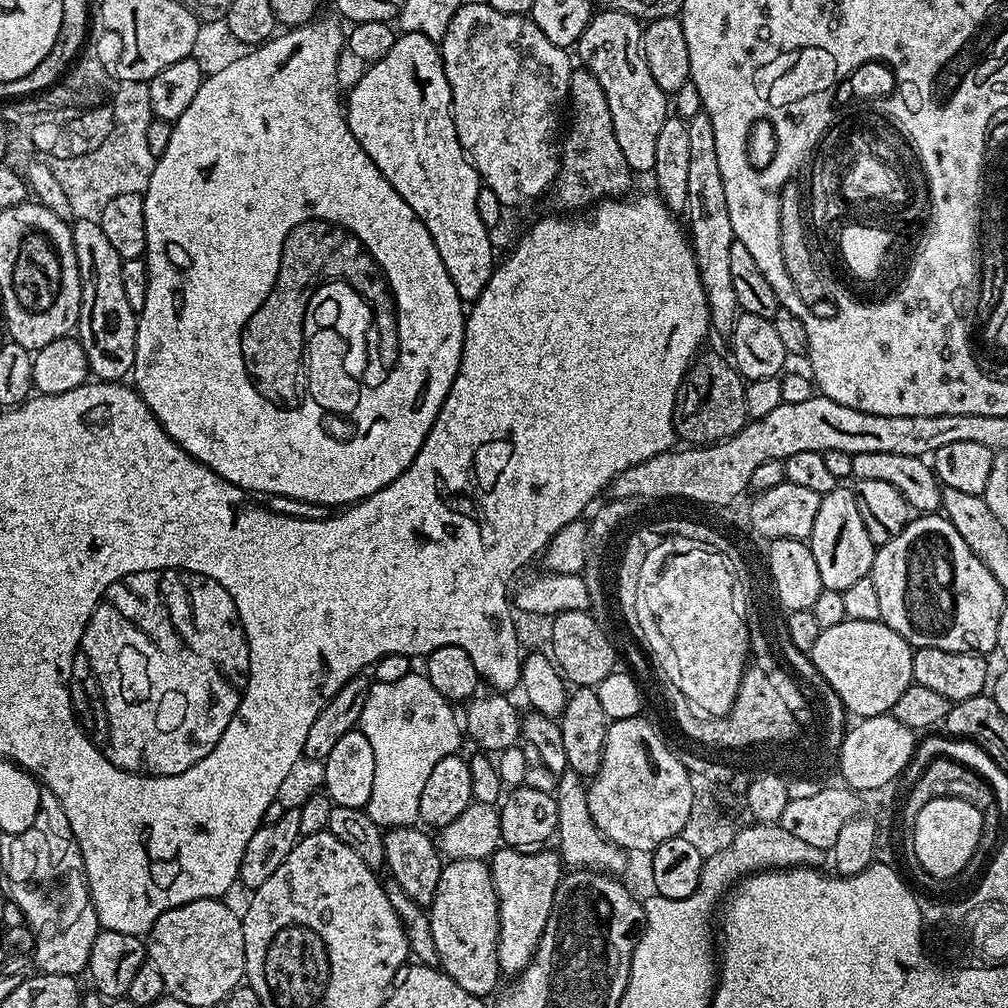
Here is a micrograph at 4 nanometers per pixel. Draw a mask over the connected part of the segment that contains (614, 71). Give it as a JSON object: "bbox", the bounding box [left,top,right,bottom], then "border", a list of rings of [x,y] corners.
{"bbox":[574,11,670,174],"border":[[[597,11],[574,48],[575,51],[588,56],[587,71],[592,72],[594,78],[598,78],[598,86],[602,86],[602,94],[606,94],[606,106],[610,106],[610,118],[614,122],[614,138],[618,138],[618,147],[622,149],[622,155],[626,158],[626,166],[630,166],[636,174],[651,173],[654,166],[656,139],[662,131],[662,122],[670,115],[670,100],[660,89],[658,82],[654,82],[654,77],[650,75],[650,66],[646,66],[641,21],[630,14]]]}

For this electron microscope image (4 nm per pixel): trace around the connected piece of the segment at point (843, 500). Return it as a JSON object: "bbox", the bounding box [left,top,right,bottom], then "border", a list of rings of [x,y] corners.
{"bbox":[810,486,878,592],"border":[[[837,486],[834,491],[820,497],[810,541],[814,562],[818,562],[818,574],[822,574],[822,586],[839,592],[844,592],[846,586],[871,573],[878,547],[870,534],[866,534],[862,514],[858,514],[855,491],[851,487],[844,487],[848,486]]]}

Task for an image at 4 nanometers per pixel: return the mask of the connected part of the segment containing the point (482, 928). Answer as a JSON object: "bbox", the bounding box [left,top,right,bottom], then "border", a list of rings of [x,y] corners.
{"bbox":[426,859,502,997],"border":[[[449,859],[441,867],[438,890],[426,915],[430,922],[430,934],[434,934],[434,946],[438,950],[442,971],[451,980],[458,982],[466,994],[491,997],[497,991],[496,983],[502,979],[500,963],[496,957],[500,925],[498,898],[491,867],[484,860]]]}

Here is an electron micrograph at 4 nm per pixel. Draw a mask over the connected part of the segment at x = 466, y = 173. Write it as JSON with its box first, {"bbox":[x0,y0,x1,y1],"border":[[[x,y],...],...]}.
{"bbox":[346,32,492,300],"border":[[[400,32],[386,58],[367,65],[363,71],[352,93],[346,96],[350,130],[354,138],[358,138],[362,150],[370,154],[374,166],[382,170],[386,182],[402,194],[406,206],[410,206],[426,230],[430,230],[430,238],[434,238],[434,246],[438,246],[438,254],[442,254],[442,266],[446,266],[446,274],[450,274],[450,282],[454,282],[454,290],[458,290],[461,300],[476,300],[492,277],[492,240],[488,237],[491,236],[490,229],[478,214],[482,181],[456,133],[450,82],[446,82],[446,70],[437,41],[426,38],[426,34]]]}

